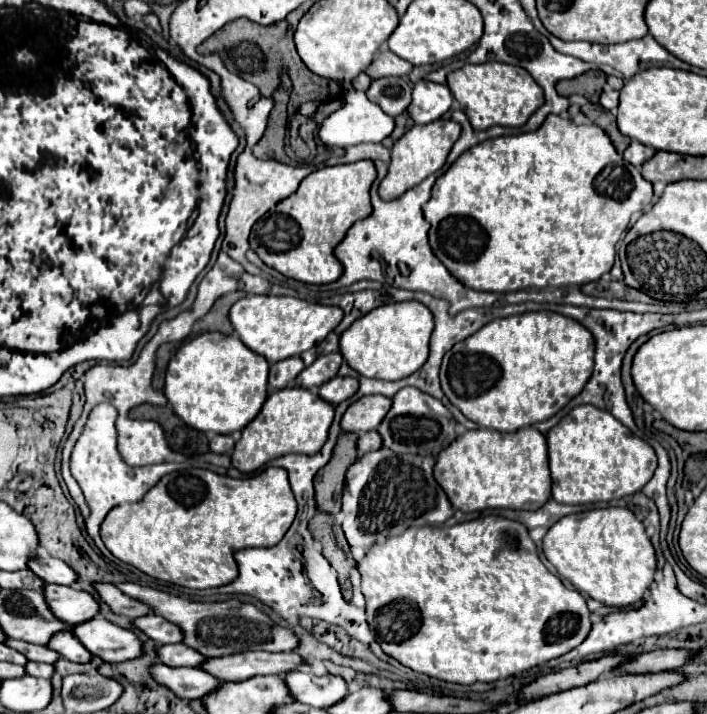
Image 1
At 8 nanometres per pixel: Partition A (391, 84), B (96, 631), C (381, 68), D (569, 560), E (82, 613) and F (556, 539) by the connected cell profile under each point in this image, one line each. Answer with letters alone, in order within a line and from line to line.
A
B
C
D F
E

